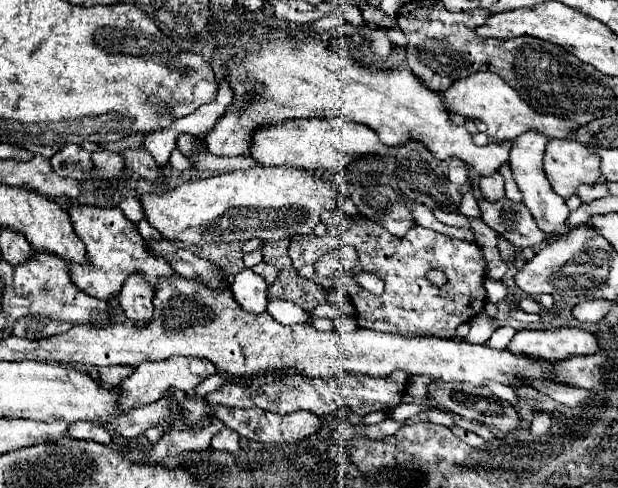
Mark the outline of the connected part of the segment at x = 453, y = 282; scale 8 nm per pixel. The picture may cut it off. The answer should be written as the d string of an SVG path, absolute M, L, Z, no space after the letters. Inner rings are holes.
M363 220L357 222L351 232L349 228L337 226L329 228L321 238L315 234L295 236L289 244L289 256L299 276L317 282L325 290L343 288L355 304L357 324L361 328L393 334L439 334L443 338L453 338L457 326L479 316L487 300L483 286L487 260L483 256L483 248L477 242L455 240L423 226L413 226L405 238L395 238L375 222ZM343 244L351 244L357 250L357 268L345 272L327 264L319 264L329 252ZM431 270L443 272L447 282L443 286L431 284L427 278ZM359 272L377 274L385 284L385 292L375 296L359 286L355 282L355 274Z

